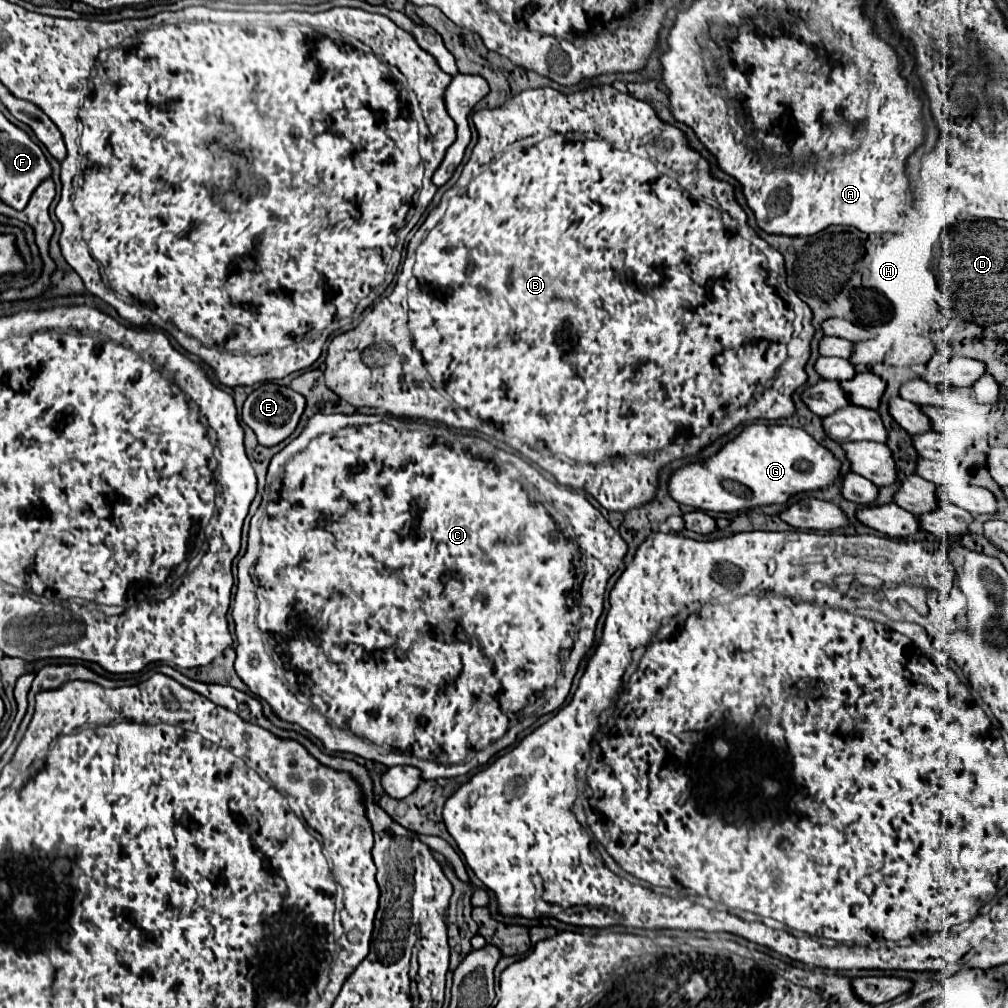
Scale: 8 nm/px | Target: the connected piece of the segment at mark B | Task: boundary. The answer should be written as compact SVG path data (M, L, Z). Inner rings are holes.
M605 85L605 87L591 87L591 89L585 89L585 91L579 91L579 93L571 93L571 95L565 95L565 93L559 93L559 91L555 91L555 89L551 89L551 87L543 87L543 89L529 89L529 91L523 91L523 93L519 93L519 95L517 95L517 97L513 97L513 99L511 99L511 101L509 101L509 103L507 103L507 105L501 105L501 107L497 107L497 109L483 109L483 111L477 111L477 113L475 113L475 115L473 115L473 123L475 123L475 127L477 127L477 133L479 133L479 141L477 141L477 145L475 145L475 149L473 149L473 153L471 153L471 157L469 157L469 161L467 161L467 163L465 163L465 165L463 165L463 171L461 171L461 177L459 177L459 181L457 181L457 183L455 183L455 185L453 185L453 187L451 187L451 189L449 189L449 191L447 191L447 193L445 193L445 195L443 195L443 196L442 196L442 198L441 198L441 201L440 201L440 203L439 203L439 205L438 205L438 206L437 206L437 207L436 207L436 208L434 208L434 209L433 209L433 210L432 210L432 211L431 211L431 212L429 212L429 214L428 214L428 215L427 215L427 217L426 217L426 220L425 220L425 221L424 221L424 222L423 222L423 224L422 224L422 225L421 225L421 227L420 227L420 228L419 228L419 229L418 229L418 230L417 230L417 232L416 232L416 233L415 233L415 235L414 235L414 237L412 237L412 239L411 239L411 240L410 240L410 241L409 241L409 243L408 243L408 245L407 245L407 255L406 255L406 258L405 258L405 260L404 260L404 263L403 263L403 266L402 266L402 270L401 270L401 272L400 272L400 273L399 273L399 275L398 275L398 277L397 277L397 285L396 285L396 286L395 286L395 288L394 288L394 289L393 289L393 293L391 293L391 295L389 295L389 297L385 297L385 299L381 299L381 301L379 301L379 303L377 303L377 305L375 305L375 307L373 307L373 309L371 309L371 313L367 313L367 315L365 315L365 319L363 319L363 321L361 321L361 323L359 323L359 325L357 325L357 327L355 327L355 329L351 329L351 331L345 331L345 333L339 333L339 335L335 335L335 337L333 337L333 341L331 341L331 343L329 343L329 349L327 349L327 359L325 359L325 365L327 365L327 367L325 367L325 383L327 383L327 387L329 387L329 389L331 389L331 391L333 391L333 393L337 393L337 395L339 395L339 397L341 397L341 399L343 399L343 401L347 401L347 403L351 403L351 405L353 405L353 407L355 407L355 409L361 409L361 407L367 407L367 409L379 409L379 411L383 411L383 413L391 413L391 415L395 415L395 417L405 417L405 419L425 419L425 421L433 421L433 423L445 423L445 425L447 425L447 427L453 427L453 429L467 429L467 431L479 431L479 433L485 433L485 435L489 435L489 437L495 437L495 439L497 439L497 441L503 441L503 443L507 443L507 445L509 445L509 447L513 447L513 449L515 449L515 451L519 451L519 453L521 453L521 455L525 455L525 457L527 457L527 459L531 459L531 461L533 461L533 463L537 463L537 465L539 465L539 467L541 467L541 469L545 469L545 471L549 471L549 473L551 473L551 475L553 475L553 477L555 477L555 479L557 479L557 481L559 481L559 483L561 483L561 485L567 485L567 487L573 487L573 489L583 489L583 491L585 491L585 493L589 493L589 495L591 495L591 497L593 497L593 499L597 499L597 501L599 501L599 503L601 503L601 505L603 505L603 507L605 507L605 509L607 509L607 511L619 511L619 513L627 513L627 511L629 511L629 509L637 509L637 507L643 507L643 505L647 505L647 503L651 503L651 501L653 501L653 499L655 499L655 495L657 495L657 487L659 487L659 473L661 473L661 471L663 471L663 467L667 467L667 465L669 465L669 463L671 463L671 461L675 461L675 459L683 459L683 457L691 457L691 455L697 455L697 453L699 453L699 451L703 451L703 449L705 449L705 447L707 447L707 445L709 445L709 443L711 443L711 437L709 437L709 439L699 439L699 437L701 437L701 433L703 433L703 431L707 431L707 429L723 429L723 435L727 435L727 433L729 433L729 431L731 431L731 429L735 429L735 427L737 427L737 425L741 425L741 423L749 423L749 421L753 421L753 419L781 419L781 417L793 417L793 415L795 415L795 413L797 413L797 407L795 407L795 403L793 403L793 397L791 397L791 395L793 395L793 393L795 393L795 389L799 389L799 387L801 387L801 385L803 385L803 383L807 383L807 373L805 373L805 365L807 365L807 361L809 361L809 358L810 358L810 353L811 353L811 346L810 346L810 345L811 345L811 339L813 339L813 335L815 335L815 329L813 329L813 325L811 325L811 319L813 319L813 314L812 314L812 311L811 311L811 309L809 309L809 305L807 305L807 303L803 303L803 301L801 301L801 299L799 299L799 297L797 297L797 293L793 293L793 291L787 291L787 289L783 289L783 291L785 291L785 293L787 293L787 295L789 295L789 301L791 301L791 303L793 303L793 309L795 309L795 313L793 313L793 309L789 309L789 305L787 305L787 303L785 303L785 301L783 301L783 299L781 299L781 297L779 297L779 293L777 293L777 273L773 273L773 285L771 285L771 281L769 281L769 269L767 269L767 259L765 259L765 255L763 255L763 253L761 253L761 251L759 251L759 249L763 249L763 251L777 251L777 249L773 249L773 247L771 247L771 245L769 245L769 243L767 243L767 241L763 241L763 239L761 239L761 237L759 237L759 235L757 235L757 233L755 233L755 229L751 229L751 227L749 227L749 225L735 225L735 223L733 223L733 221L735 221L735 219L747 219L747 217L745 217L745 213L743 213L743 211L741 211L741 209L739 209L739 207L737 207L737 201L735 201L735 193L733 193L733 187L731 187L731 185L729 185L729 183L725 183L725 181L719 181L719 179L715 179L715 177L711 177L711 171L709 171L709 161L707 161L707 159L703 159L703 157L701 157L701 155L699 155L699 153L697 153L697 151L695 151L695 149L691 149L691 145L689 145L689 141L687 141L687 135L685 135L685 133L683 133L683 131L681 131L681 129L679 129L679 127L675 127L675 125L669 125L669 123L663 123L663 121L661 121L661 119L659 119L659 117L657 117L657 113L655 113L655 109L653 109L653 107L651 107L651 105L649 105L649 103L645 103L645 101L639 101L639 99L635 99L635 97L633 97L633 95L623 95L623 93L619 93L619 91L617 91L617 89L615 89L615 87L607 87L607 85ZM629 147L631 147L631 149L643 149L643 153L651 153L651 157L655 157L655 161L651 161L651 159L649 159L649 157L643 157L643 155L637 155L637 153L633 153L633 151L629 151ZM683 175L689 175L689 177L687 177L687 183L689 183L689 185L691 185L691 193L693 193L693 195L695 195L695 197L703 197L703 199L695 199L695 197L693 197L693 195L691 195L691 193L689 193L689 191L687 191L687 189L685 189L685 187L681 187L681 183L679 183L679 181L681 181L681 179L683 179ZM743 407L745 407L745 409L747 409L747 413L749 413L749 415L747 415L747 417L745 417L745 419L733 419L733 421L731 421L731 419L729 419L729 415L731 415L731 413L735 413L735 411L739 411L739 409L743 409Z

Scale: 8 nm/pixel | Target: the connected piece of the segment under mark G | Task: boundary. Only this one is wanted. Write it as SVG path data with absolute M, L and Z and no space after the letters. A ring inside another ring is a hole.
M749 425L711 459L677 469L669 481L669 493L675 501L701 511L739 513L751 507L785 505L797 493L831 487L839 479L839 467L841 461L805 429L789 425ZM725 481L737 483L741 491L727 491Z

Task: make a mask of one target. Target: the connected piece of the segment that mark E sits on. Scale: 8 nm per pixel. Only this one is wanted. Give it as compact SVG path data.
M263 383L257 387L243 405L243 421L255 431L257 441L265 447L279 445L285 441L297 427L305 409L305 397L295 393L291 387L283 387L279 383Z

